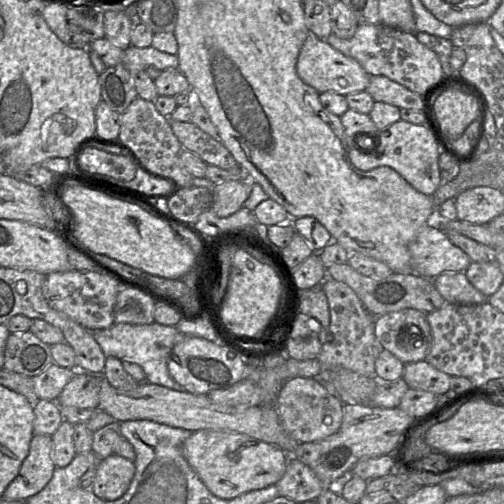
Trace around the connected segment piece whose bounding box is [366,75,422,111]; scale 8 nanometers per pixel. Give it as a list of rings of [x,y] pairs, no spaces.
[[[370,76],[366,91],[376,102],[394,105],[400,109],[421,111],[420,95],[386,76]]]

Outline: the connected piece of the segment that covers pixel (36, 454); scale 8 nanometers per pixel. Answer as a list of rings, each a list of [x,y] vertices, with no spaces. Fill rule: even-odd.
[[[34,435],[28,456],[22,462],[18,475],[8,485],[2,498],[8,501],[27,501],[48,484],[55,468],[51,436]]]

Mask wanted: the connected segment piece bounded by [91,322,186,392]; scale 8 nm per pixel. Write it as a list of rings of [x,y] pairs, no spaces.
[[[156,322],[146,325],[113,324],[110,328],[91,331],[95,341],[101,347],[106,357],[130,360],[142,367],[146,381],[150,384],[161,385],[179,392],[186,391],[169,374],[167,362],[173,347],[181,342],[185,335],[174,326],[166,326]]]

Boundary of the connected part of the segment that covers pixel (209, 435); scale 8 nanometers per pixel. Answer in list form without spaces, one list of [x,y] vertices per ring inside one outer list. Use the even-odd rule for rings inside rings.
[[[202,429],[182,444],[182,453],[207,489],[221,499],[275,485],[284,475],[288,454],[277,446],[246,434]]]

